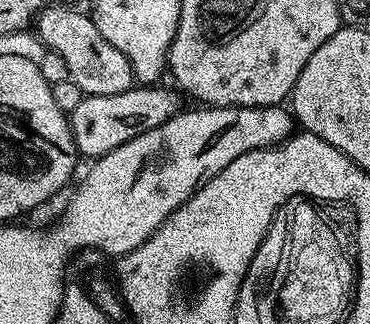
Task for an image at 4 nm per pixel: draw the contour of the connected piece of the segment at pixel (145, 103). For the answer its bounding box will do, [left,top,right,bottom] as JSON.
[68,84,184,160]

